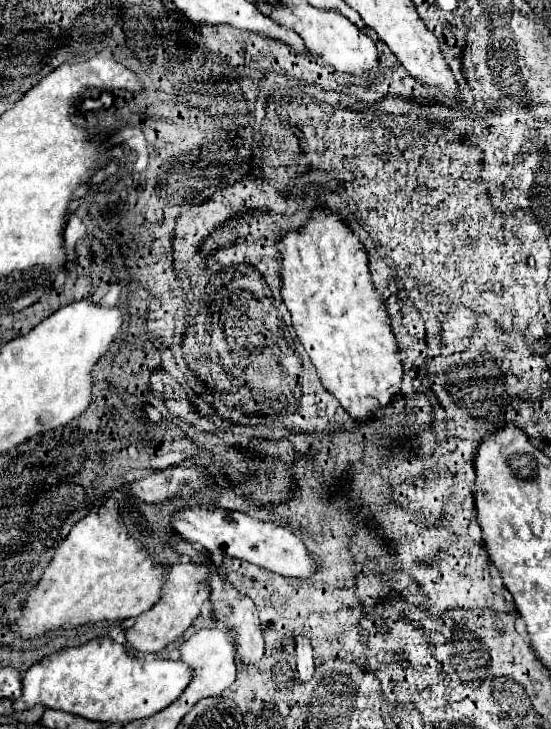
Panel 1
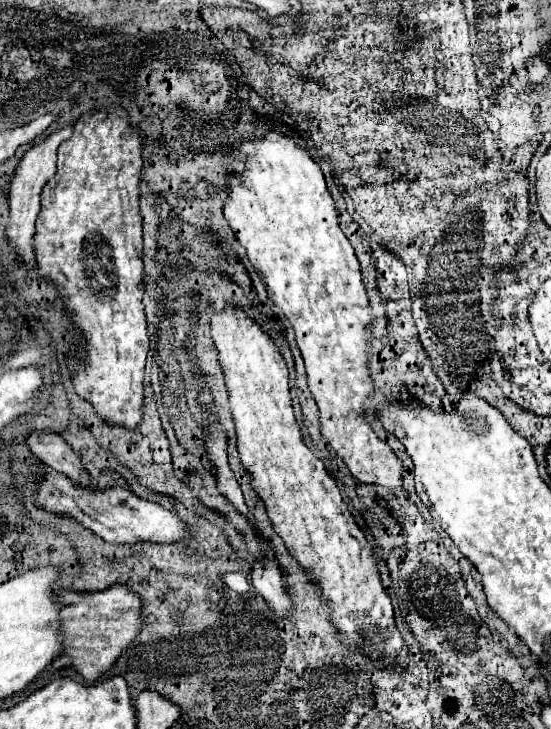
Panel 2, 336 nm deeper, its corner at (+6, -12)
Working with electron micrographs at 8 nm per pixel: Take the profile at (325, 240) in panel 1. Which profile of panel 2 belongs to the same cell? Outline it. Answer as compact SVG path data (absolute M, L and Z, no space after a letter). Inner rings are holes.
M272 130L266 134L266 138L250 140L246 136L244 144L240 146L240 154L232 156L228 168L240 172L244 180L230 182L230 196L224 206L224 216L234 230L238 242L246 248L250 264L256 268L258 274L264 276L270 300L284 312L294 328L296 344L306 364L308 388L320 410L322 434L328 438L330 446L338 452L338 456L344 460L356 480L386 488L400 488L402 462L366 422L364 404L366 398L374 394L374 382L368 368L372 306L366 294L354 248L338 226L336 206L326 188L320 166L310 158L304 148L296 146L284 134Z

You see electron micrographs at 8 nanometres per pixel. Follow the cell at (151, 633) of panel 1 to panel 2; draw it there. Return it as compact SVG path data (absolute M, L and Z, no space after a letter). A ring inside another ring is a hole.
M110 586L106 590L94 592L80 604L70 604L62 610L60 618L66 636L64 654L72 658L72 666L88 682L94 682L112 668L112 664L120 658L124 648L128 648L128 644L140 634L140 596L136 590L128 586Z

